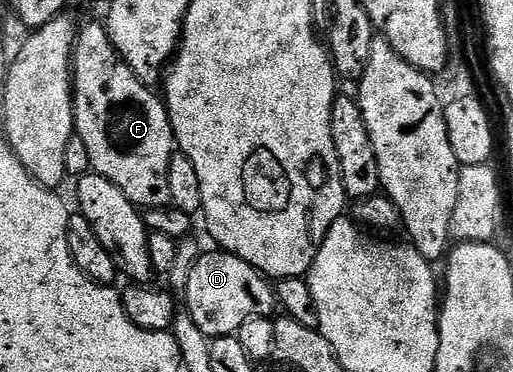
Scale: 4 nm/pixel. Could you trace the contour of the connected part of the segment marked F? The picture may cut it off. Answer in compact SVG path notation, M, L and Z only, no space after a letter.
M102 23L87 24L78 31L75 40L75 51L73 53L73 95L75 98L75 131L77 138L85 142L85 150L89 150L91 166L94 175L103 176L109 182L113 182L123 191L125 198L129 198L135 203L136 208L146 210L149 208L165 208L171 204L171 191L169 190L169 168L171 166L171 157L176 155L177 145L175 143L175 131L171 128L171 119L167 113L166 103L154 96L152 89L144 84L136 72L127 64L125 60L119 57L119 52L113 46L109 38L106 27Z

